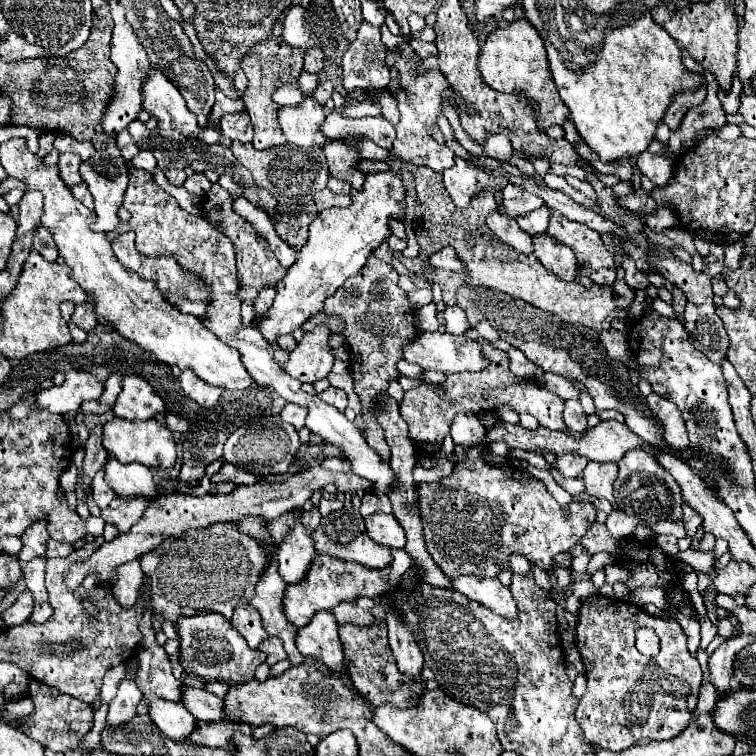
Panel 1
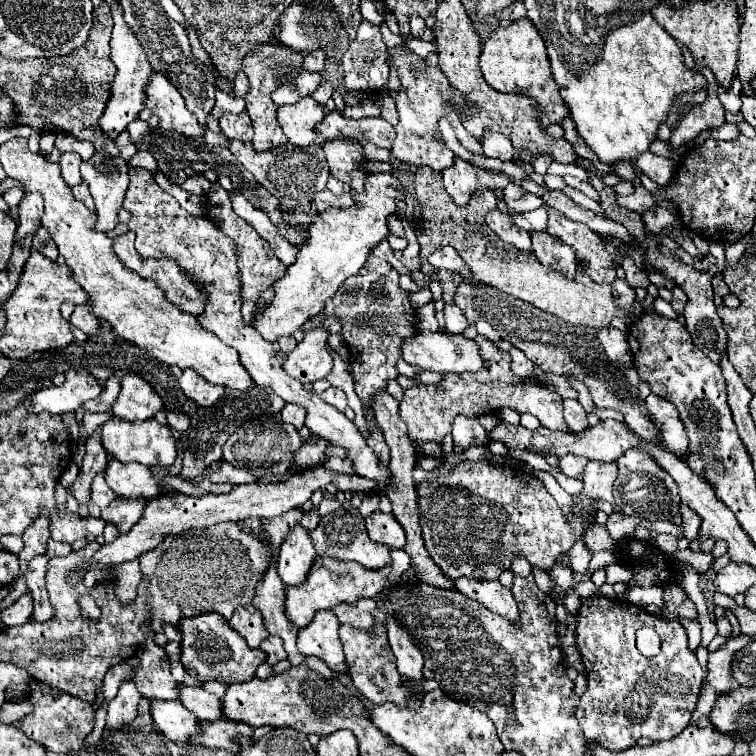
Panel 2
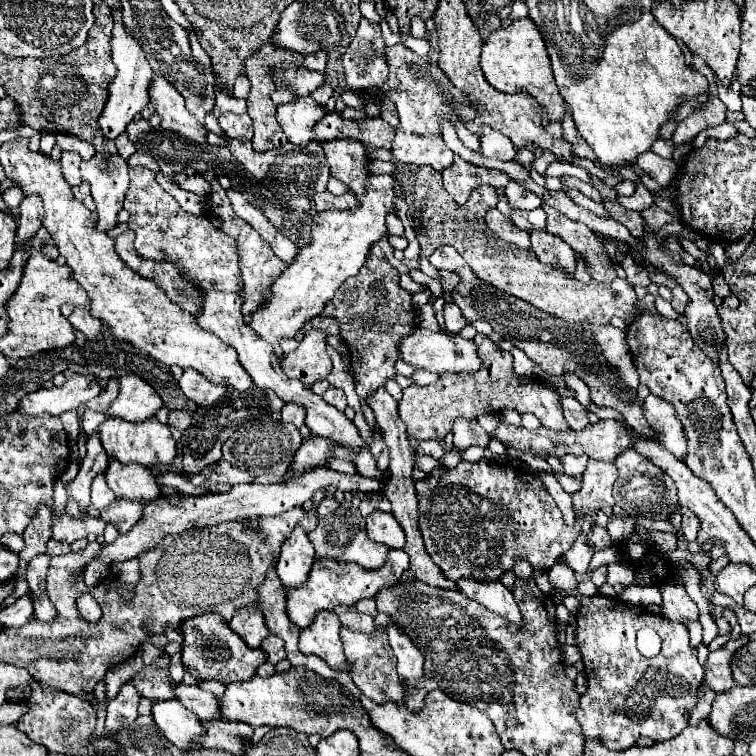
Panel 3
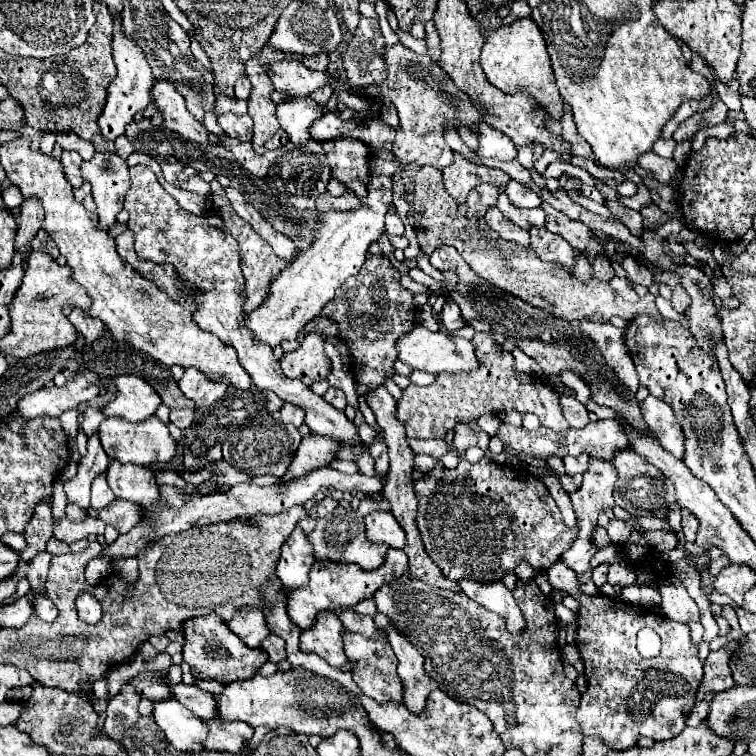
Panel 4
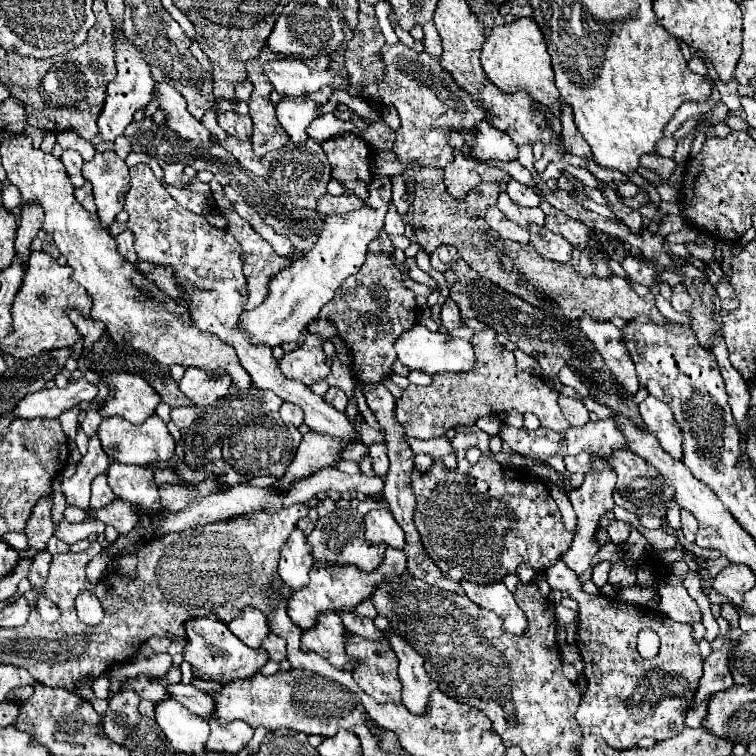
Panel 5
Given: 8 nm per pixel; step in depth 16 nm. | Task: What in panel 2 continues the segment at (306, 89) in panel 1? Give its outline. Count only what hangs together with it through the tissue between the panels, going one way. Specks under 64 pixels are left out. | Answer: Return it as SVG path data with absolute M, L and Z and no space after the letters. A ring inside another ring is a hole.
M300 70L298 72L298 76L292 76L294 78L294 84L296 84L296 88L300 90L300 94L302 96L310 96L318 86L320 86L320 74L312 74L312 72L308 72L308 70Z

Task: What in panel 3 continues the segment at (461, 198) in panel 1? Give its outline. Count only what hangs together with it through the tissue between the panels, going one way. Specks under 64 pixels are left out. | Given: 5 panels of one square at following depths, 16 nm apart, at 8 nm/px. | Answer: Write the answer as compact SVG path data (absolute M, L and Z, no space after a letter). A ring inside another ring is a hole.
M454 156L454 164L442 172L444 176L444 188L454 198L458 206L464 206L468 202L468 196L472 190L480 186L492 186L492 188L504 188L510 178L500 170L488 170L474 166L460 156Z

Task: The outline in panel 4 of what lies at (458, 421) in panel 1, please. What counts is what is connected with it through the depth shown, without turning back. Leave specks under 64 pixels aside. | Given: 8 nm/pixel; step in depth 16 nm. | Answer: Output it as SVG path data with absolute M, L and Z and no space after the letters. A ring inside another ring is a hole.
M456 422L454 448L460 454L458 466L454 470L448 470L442 462L438 462L432 472L428 472L420 480L414 480L414 490L418 498L416 524L428 556L442 570L442 574L454 582L462 578L474 582L496 582L506 572L514 572L514 566L522 560L526 560L536 570L548 570L572 546L578 526L576 530L568 530L554 498L548 494L544 482L538 476L500 466L490 456L484 456L476 464L470 464L462 458L468 446L480 446L482 450L488 450L488 434L482 432L476 422Z

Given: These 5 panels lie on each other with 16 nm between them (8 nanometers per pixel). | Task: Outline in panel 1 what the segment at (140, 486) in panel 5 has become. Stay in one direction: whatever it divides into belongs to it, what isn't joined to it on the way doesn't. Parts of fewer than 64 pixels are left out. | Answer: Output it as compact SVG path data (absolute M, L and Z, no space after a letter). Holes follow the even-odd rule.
M110 456L104 474L106 482L118 496L154 498L158 494L152 472L142 464L122 464L114 456Z

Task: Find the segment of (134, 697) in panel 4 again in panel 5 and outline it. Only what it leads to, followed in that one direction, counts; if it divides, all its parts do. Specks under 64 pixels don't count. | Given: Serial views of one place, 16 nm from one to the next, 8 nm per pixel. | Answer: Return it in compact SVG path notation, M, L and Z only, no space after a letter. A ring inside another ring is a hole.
M122 688L116 696L108 700L108 710L104 718L104 734L108 734L110 740L122 744L124 734L128 732L128 724L138 724L140 712L138 712L140 696L130 688Z

